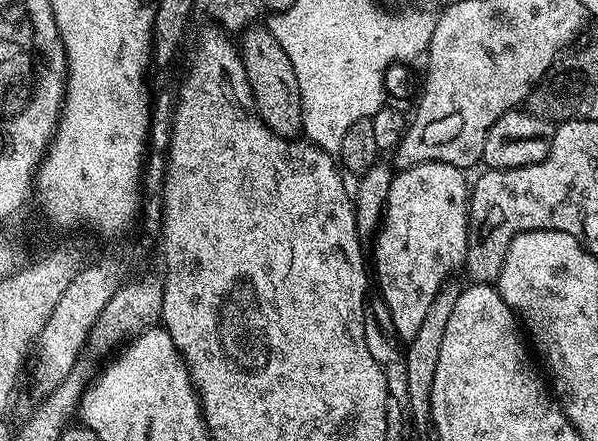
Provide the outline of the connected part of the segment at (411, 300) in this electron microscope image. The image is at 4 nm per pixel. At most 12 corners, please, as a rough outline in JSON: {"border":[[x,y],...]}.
{"border":[[393,175],[372,243],[380,301],[414,338],[469,251],[470,179]]}

